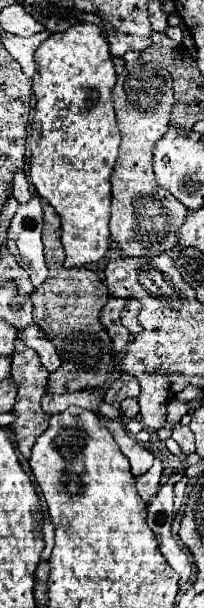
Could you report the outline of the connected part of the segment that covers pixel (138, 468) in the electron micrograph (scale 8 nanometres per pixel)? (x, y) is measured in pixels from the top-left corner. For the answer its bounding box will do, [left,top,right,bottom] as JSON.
[102,419,154,477]

